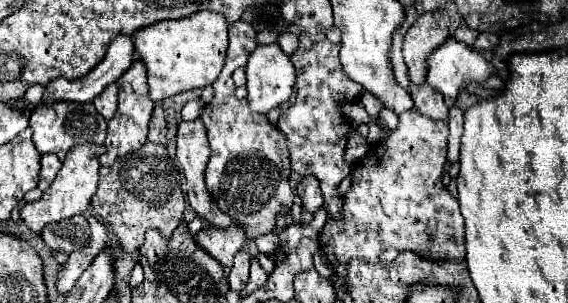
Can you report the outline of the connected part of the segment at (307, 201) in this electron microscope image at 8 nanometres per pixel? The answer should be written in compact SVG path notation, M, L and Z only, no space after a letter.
M304 176L298 184L298 196L302 198L302 204L308 212L316 212L322 204L324 204L324 196L322 196L322 190L320 190L320 182L318 178L312 178L312 176Z

